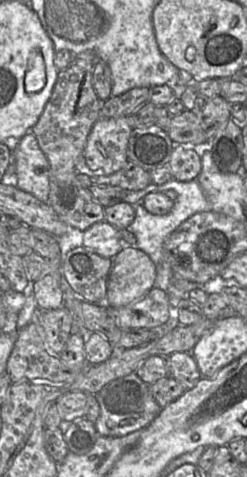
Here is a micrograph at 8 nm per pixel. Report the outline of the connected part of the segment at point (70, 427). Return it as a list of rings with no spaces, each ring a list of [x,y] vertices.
[[[86,417],[63,422],[59,428],[63,431],[64,439],[68,445],[68,452],[77,455],[88,453],[99,437],[96,425]]]

